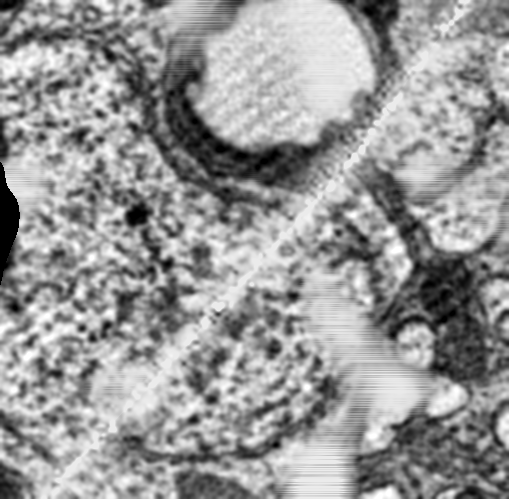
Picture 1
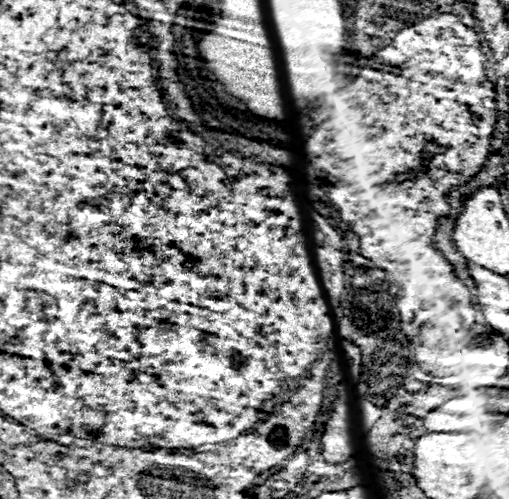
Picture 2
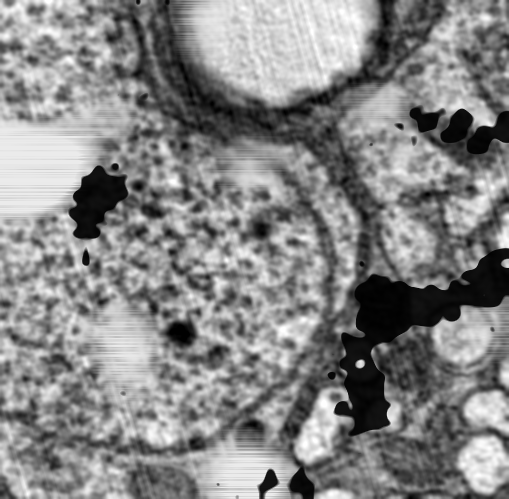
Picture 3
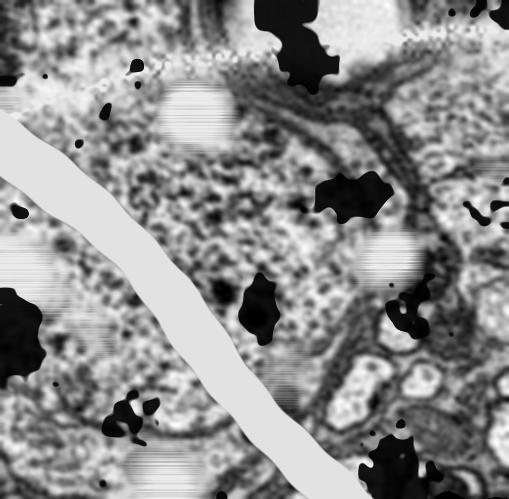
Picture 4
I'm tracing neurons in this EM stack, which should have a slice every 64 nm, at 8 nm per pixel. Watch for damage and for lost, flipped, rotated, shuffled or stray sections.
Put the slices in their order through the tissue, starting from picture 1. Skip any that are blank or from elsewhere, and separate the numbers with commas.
1, 2, 4, 3

